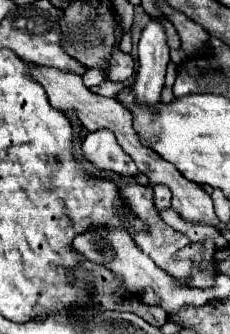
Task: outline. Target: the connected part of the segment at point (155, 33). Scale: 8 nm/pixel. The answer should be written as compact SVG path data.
M151 18L139 40L139 76L133 86L133 94L139 102L149 106L159 102L169 60L165 28L159 20Z

